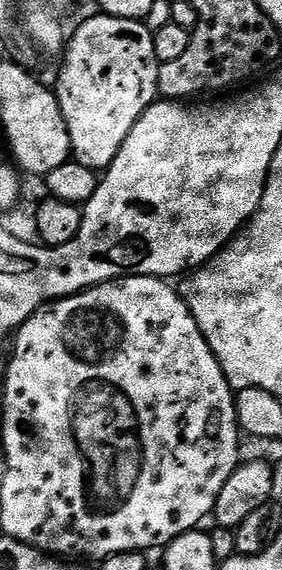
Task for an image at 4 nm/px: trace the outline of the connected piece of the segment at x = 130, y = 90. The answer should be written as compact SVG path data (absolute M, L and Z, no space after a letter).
M95 16L71 30L54 92L70 131L72 157L82 167L103 171L122 151L134 123L158 100L161 63L154 55L153 30L145 22Z

